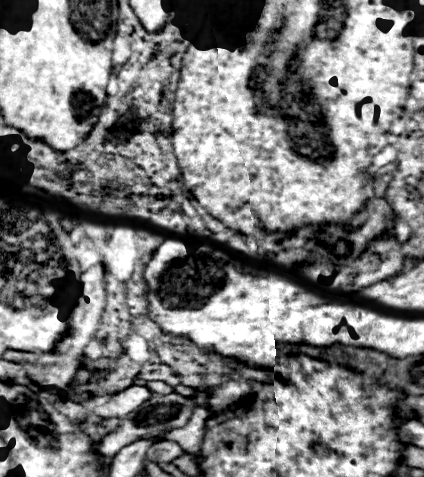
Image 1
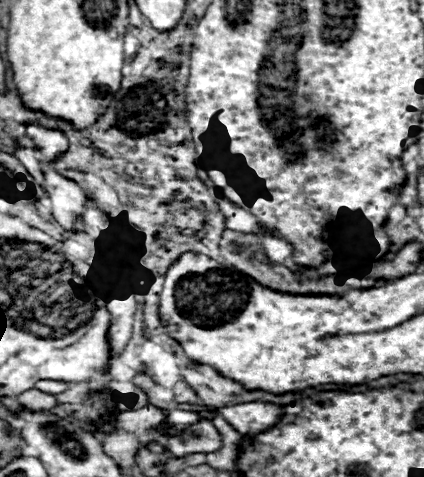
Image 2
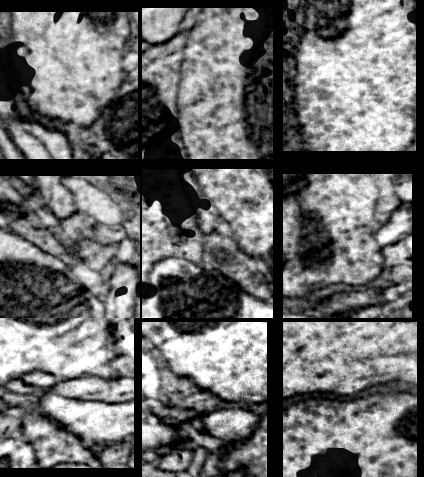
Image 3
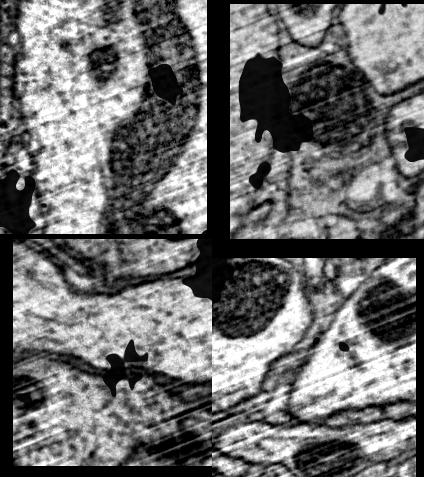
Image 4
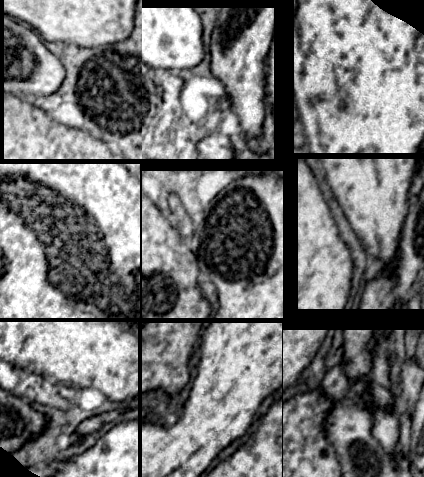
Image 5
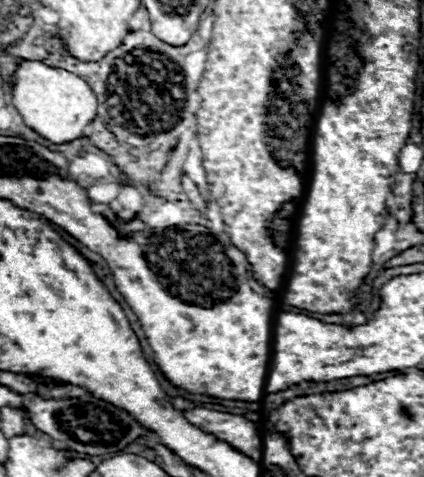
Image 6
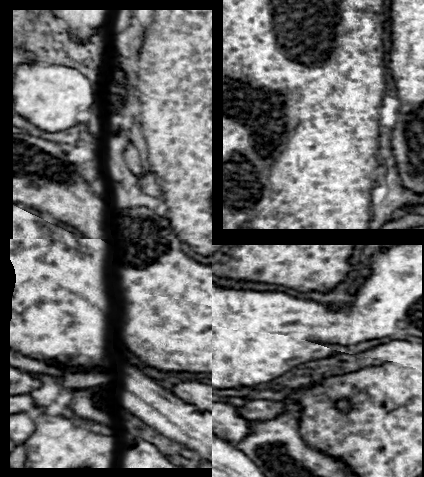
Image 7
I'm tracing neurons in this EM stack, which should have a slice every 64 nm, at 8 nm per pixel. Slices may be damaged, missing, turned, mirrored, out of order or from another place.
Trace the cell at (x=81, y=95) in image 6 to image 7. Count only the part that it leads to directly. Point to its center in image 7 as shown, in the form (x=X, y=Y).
(x=53, y=97)

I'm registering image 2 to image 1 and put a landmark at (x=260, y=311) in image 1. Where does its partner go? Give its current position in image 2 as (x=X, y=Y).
(x=283, y=331)

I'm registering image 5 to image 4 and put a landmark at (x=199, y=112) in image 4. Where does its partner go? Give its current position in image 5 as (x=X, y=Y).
(x=75, y=196)

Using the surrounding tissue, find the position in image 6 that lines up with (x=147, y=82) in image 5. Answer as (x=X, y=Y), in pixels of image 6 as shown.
(x=106, y=117)

